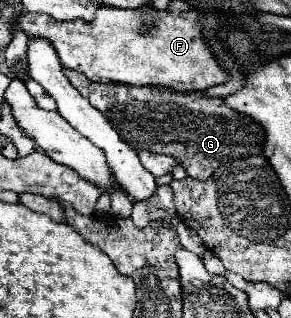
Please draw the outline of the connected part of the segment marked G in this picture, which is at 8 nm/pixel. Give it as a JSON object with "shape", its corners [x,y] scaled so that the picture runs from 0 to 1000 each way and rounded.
{"shape":[[[223,217],[223,236],[251,274],[381,381],[388,406],[436,456],[464,475],[505,469],[601,494],[601,506],[636,525],[636,544],[677,569],[718,563],[753,519],[794,500],[863,494],[904,475],[904,399],[842,355],[787,343],[759,305],[711,305],[698,286],[622,292],[581,274],[320,261],[251,217]]]}

